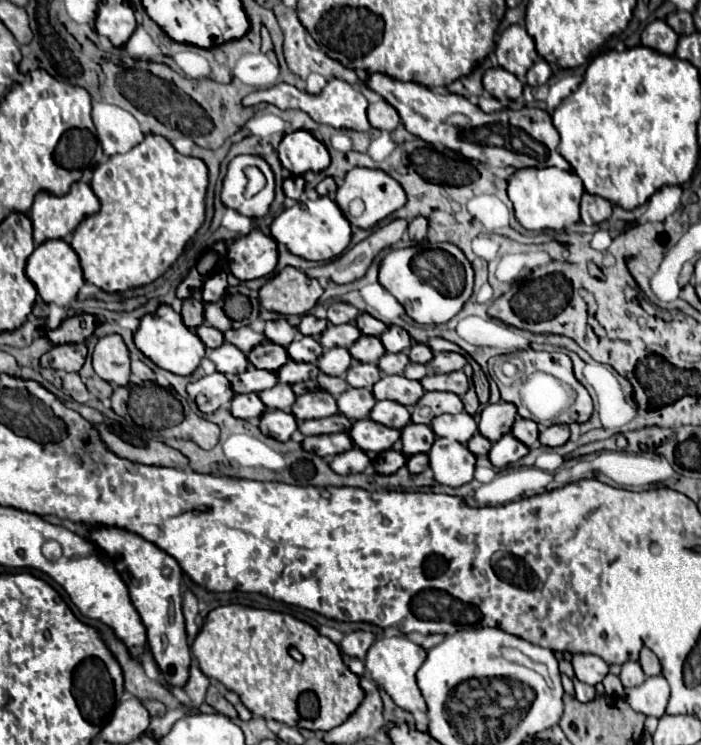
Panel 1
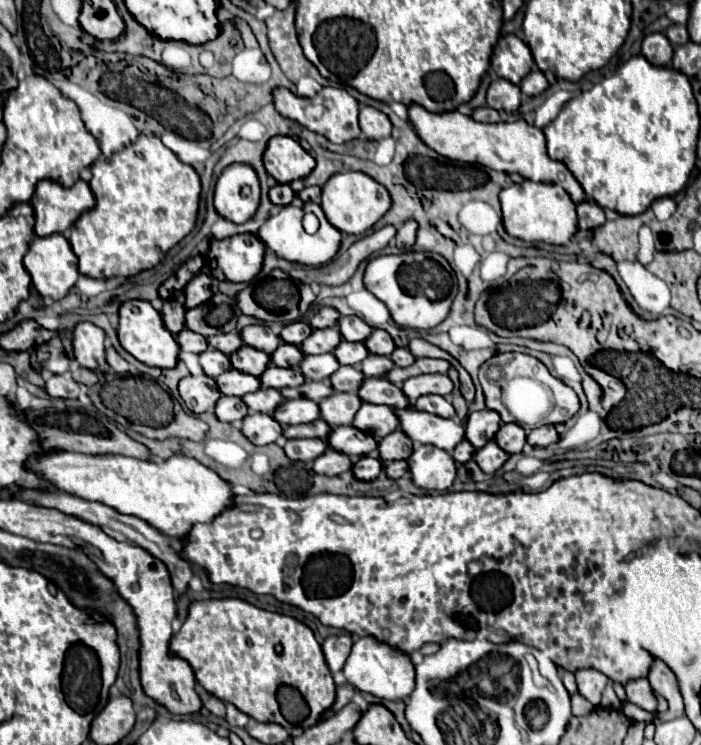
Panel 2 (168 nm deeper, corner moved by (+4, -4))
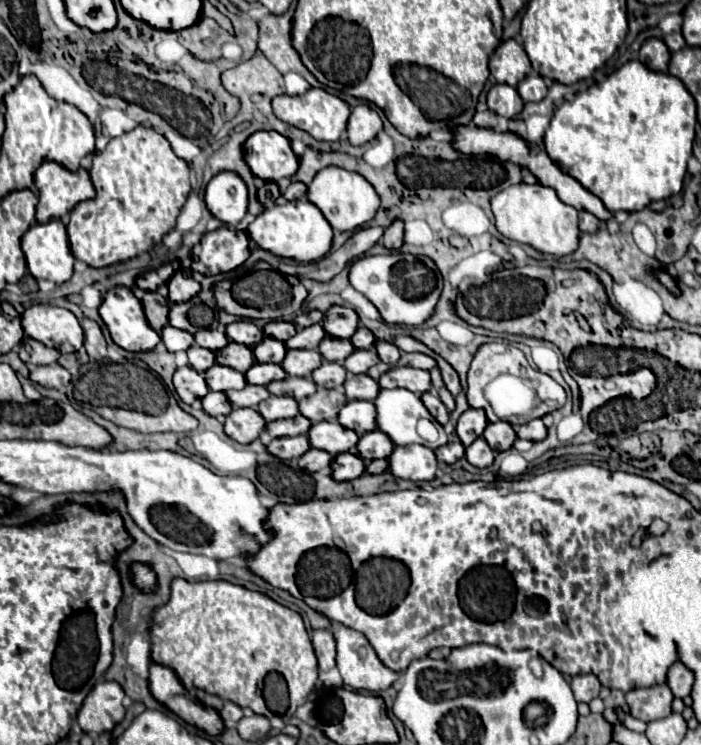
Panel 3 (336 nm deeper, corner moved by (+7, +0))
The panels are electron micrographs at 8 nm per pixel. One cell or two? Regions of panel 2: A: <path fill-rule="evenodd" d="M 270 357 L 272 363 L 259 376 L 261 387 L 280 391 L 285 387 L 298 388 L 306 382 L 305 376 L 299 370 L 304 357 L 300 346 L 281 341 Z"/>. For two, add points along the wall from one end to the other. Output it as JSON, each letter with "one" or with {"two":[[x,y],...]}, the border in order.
{"A":{"two":[[271,363],[285,367],[298,370]]}}

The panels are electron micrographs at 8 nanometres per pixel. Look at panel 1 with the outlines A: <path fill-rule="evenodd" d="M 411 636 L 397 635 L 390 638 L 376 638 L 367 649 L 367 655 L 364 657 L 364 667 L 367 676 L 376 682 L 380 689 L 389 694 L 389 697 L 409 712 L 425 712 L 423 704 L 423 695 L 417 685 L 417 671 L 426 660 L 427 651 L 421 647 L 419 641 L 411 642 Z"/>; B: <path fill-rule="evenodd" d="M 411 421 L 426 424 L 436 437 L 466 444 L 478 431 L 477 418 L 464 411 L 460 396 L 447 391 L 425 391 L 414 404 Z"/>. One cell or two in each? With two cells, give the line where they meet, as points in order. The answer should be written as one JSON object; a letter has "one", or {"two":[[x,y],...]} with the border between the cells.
{"A":"one","B":{"two":[[464,411],[440,413],[427,424]]}}

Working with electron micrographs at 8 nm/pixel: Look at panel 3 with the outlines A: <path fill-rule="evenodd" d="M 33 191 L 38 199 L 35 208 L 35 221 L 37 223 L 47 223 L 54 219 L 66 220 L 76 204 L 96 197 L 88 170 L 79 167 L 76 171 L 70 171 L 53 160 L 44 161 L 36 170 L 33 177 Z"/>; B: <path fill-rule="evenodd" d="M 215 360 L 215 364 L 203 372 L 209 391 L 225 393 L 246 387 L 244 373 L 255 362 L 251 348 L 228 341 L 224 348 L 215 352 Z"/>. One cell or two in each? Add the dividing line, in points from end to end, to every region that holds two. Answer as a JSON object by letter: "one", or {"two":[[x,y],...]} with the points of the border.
{"A":"one","B":{"two":[[215,364],[227,365],[243,373]]}}

